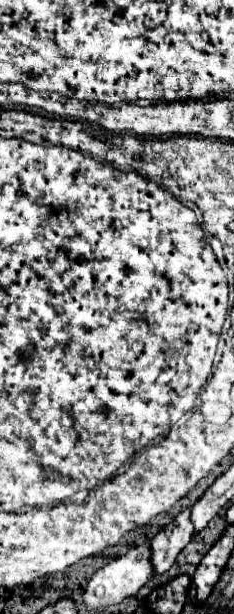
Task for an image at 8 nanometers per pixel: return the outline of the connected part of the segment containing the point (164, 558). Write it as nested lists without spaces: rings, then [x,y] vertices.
[[[185,509],[151,541],[153,575],[167,573],[173,567],[177,555],[191,541],[191,537],[193,537],[193,525],[189,521],[189,509]]]

